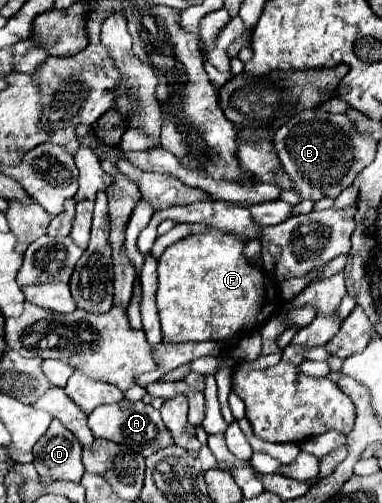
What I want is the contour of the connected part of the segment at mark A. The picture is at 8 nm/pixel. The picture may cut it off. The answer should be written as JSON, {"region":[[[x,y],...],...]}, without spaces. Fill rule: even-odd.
{"region":[[[124,399],[120,403],[112,403],[112,405],[100,405],[90,413],[88,425],[90,425],[94,437],[110,439],[110,441],[126,445],[130,449],[138,449],[138,453],[142,453],[142,457],[150,457],[158,449],[166,449],[166,447],[174,445],[170,431],[166,429],[166,425],[162,425],[160,411],[144,401],[132,403],[132,401]]]}

